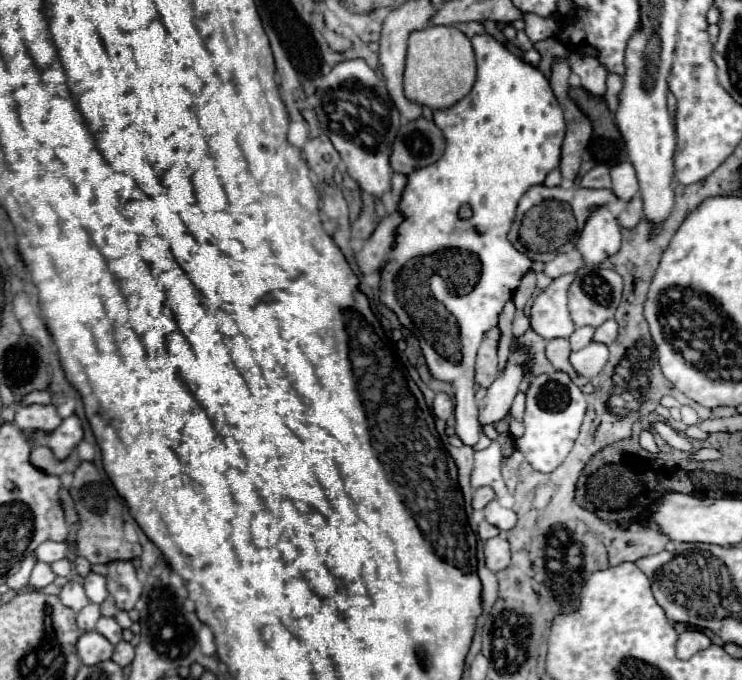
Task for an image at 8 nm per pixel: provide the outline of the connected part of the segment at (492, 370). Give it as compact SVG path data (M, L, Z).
M499 326L491 328L491 332L487 332L487 336L483 338L483 344L477 352L477 362L475 362L475 382L483 388L491 386L493 380L499 374L497 368L497 346L499 346L499 338L501 338L501 330Z

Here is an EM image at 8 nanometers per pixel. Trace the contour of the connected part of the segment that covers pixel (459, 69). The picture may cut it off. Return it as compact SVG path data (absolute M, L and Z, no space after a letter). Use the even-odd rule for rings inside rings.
M431 26L409 36L405 64L405 96L431 110L449 108L459 102L475 84L475 54L471 40L455 26Z

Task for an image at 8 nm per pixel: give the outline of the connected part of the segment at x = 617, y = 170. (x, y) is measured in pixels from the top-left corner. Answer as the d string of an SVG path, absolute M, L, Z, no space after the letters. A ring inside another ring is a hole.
M621 160L619 164L611 166L611 180L613 180L613 192L625 202L631 200L639 190L635 168L629 160Z

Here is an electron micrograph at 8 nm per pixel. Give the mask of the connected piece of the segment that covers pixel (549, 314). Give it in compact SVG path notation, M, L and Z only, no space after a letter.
M570 273L555 278L551 286L545 288L533 302L531 326L545 340L569 338L575 330L575 324L567 310L567 288L575 276L575 273Z

